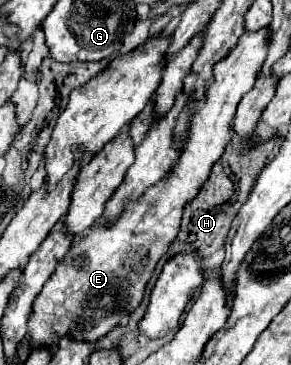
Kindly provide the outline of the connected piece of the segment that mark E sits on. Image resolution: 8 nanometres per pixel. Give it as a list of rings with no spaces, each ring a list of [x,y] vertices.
[[[269,27],[245,31],[239,43],[219,63],[215,63],[213,83],[207,87],[205,103],[199,107],[199,115],[195,115],[195,123],[189,133],[189,143],[171,175],[161,179],[155,187],[149,187],[137,203],[127,203],[127,211],[111,225],[111,229],[91,227],[81,235],[79,243],[75,239],[71,251],[65,255],[63,263],[33,303],[33,315],[27,323],[31,347],[55,347],[59,337],[65,333],[95,343],[117,327],[125,315],[131,315],[139,307],[157,261],[167,253],[167,247],[179,231],[183,203],[199,191],[199,183],[207,179],[213,163],[231,141],[231,119],[237,105],[243,95],[251,91],[269,53],[267,31]]]

